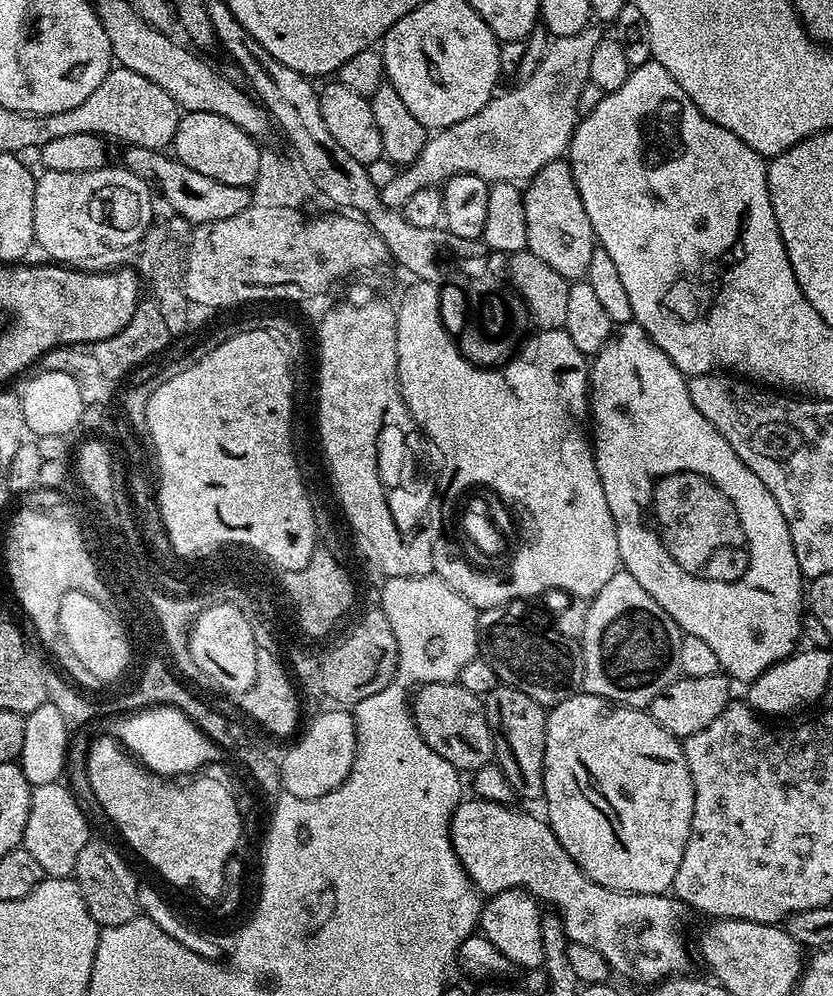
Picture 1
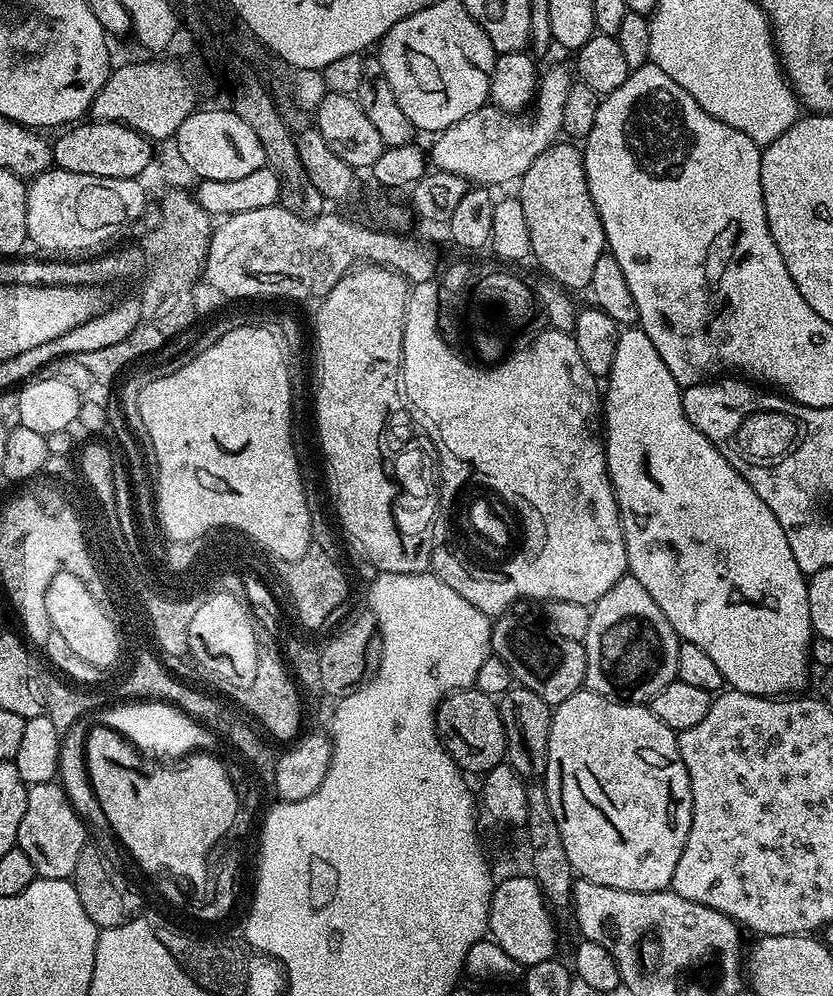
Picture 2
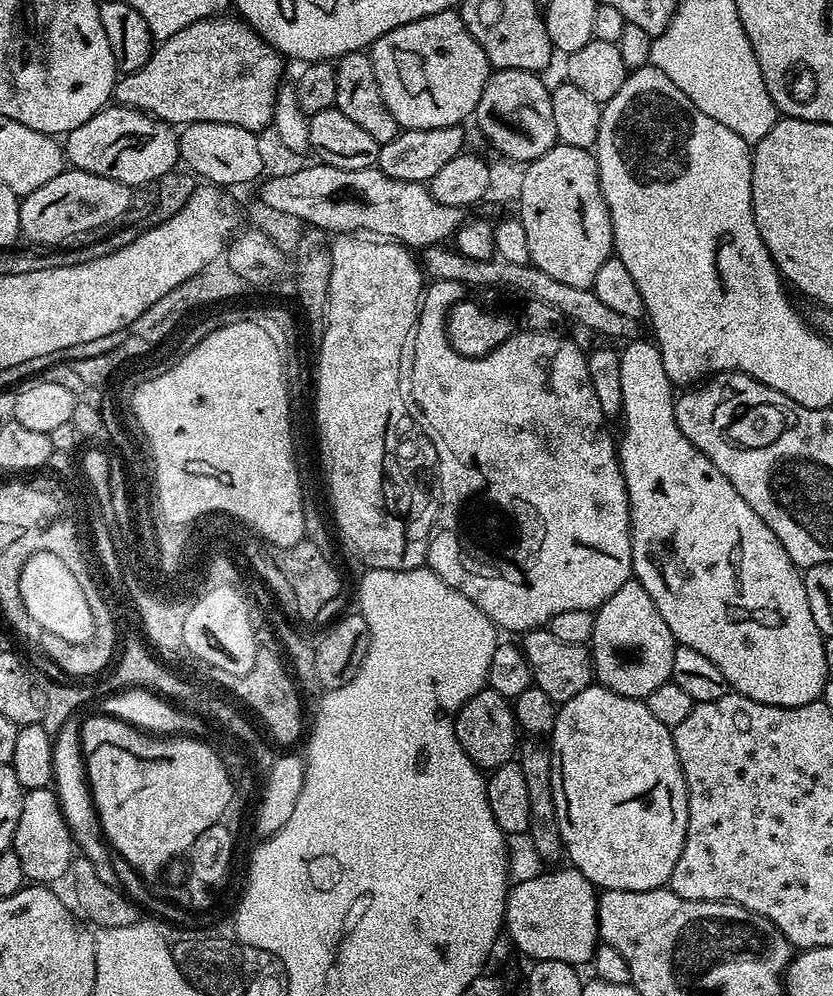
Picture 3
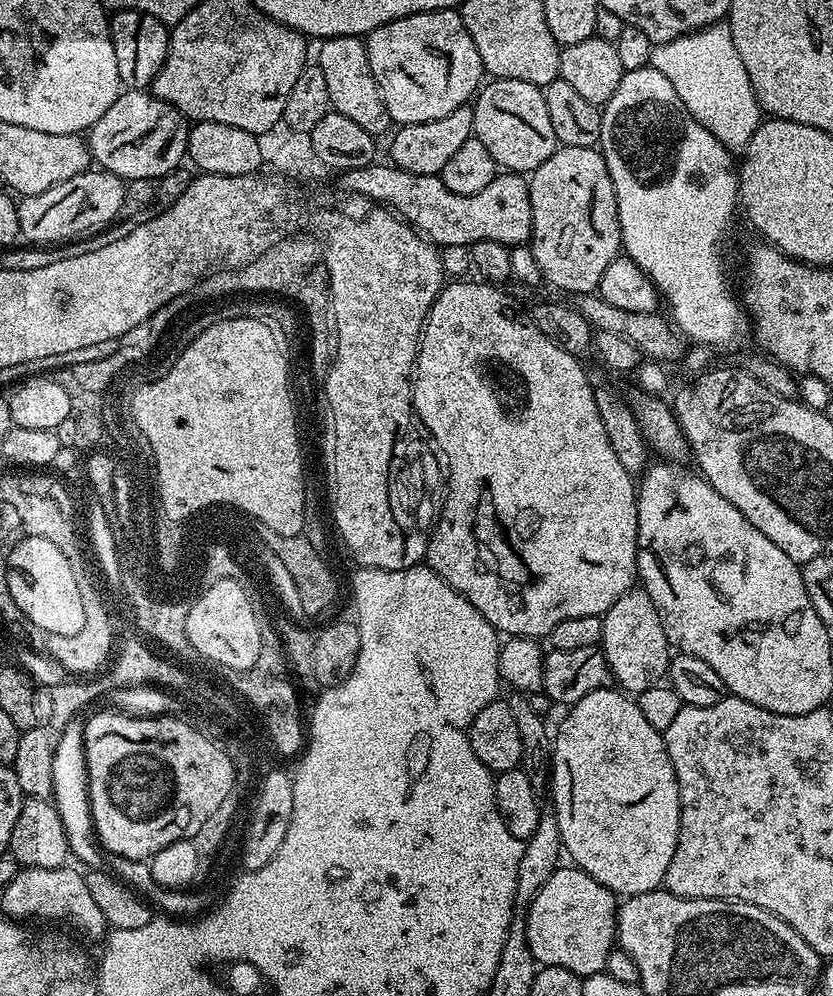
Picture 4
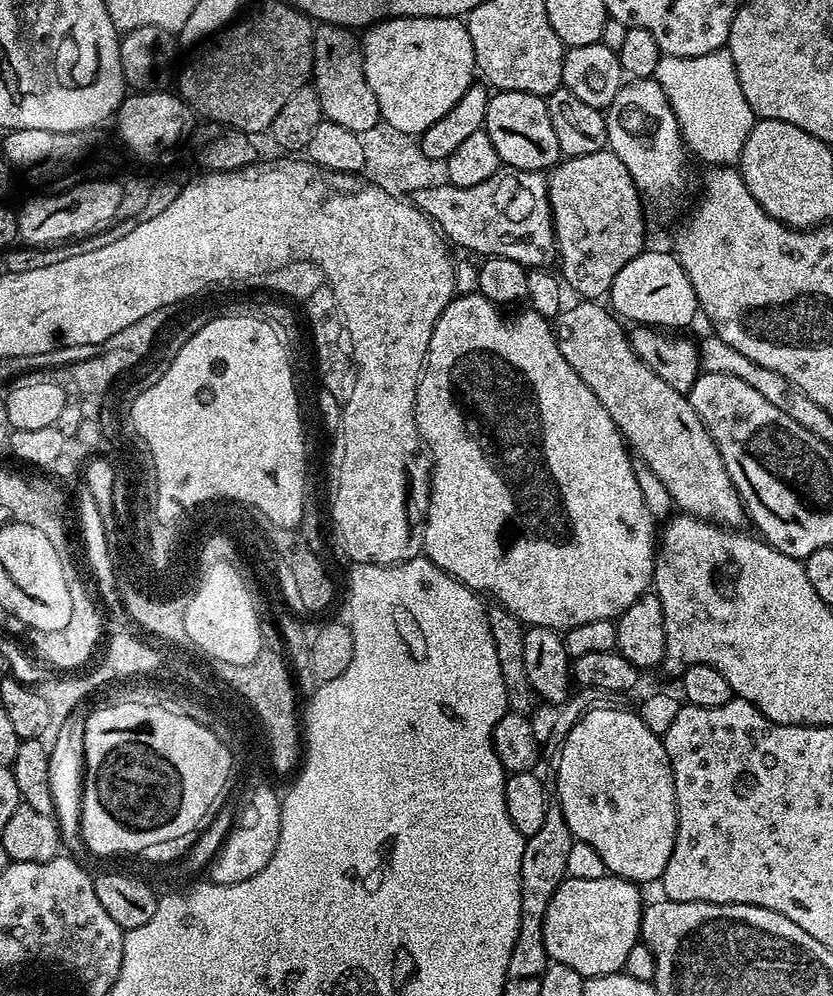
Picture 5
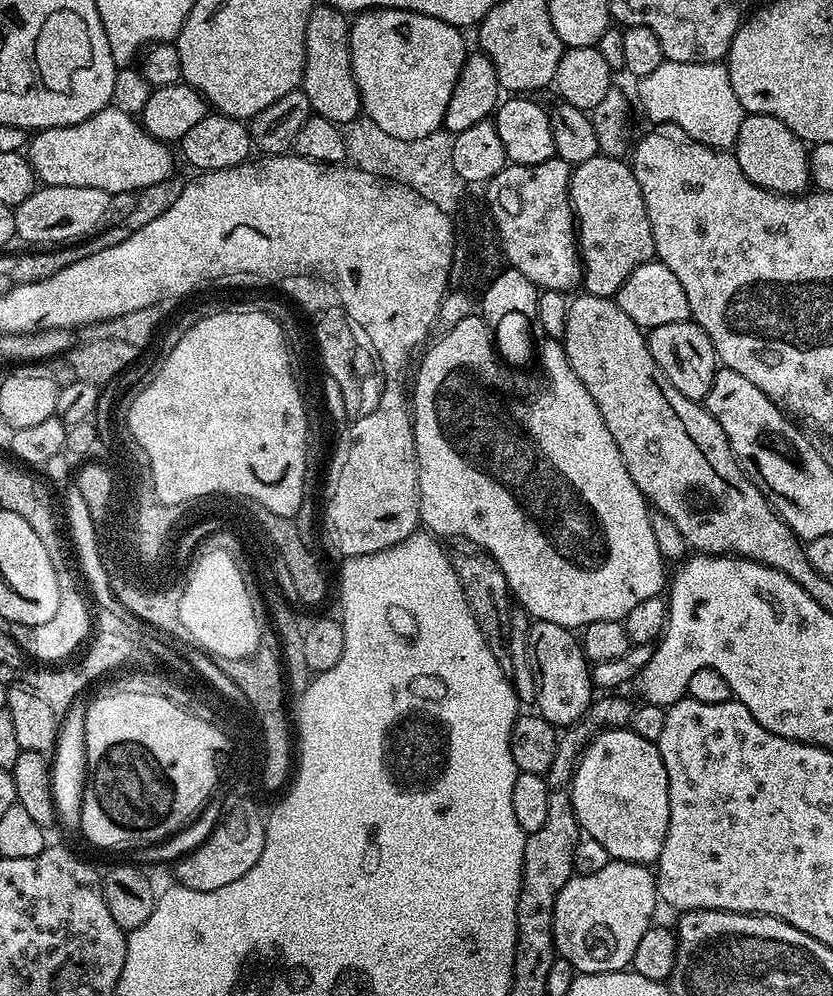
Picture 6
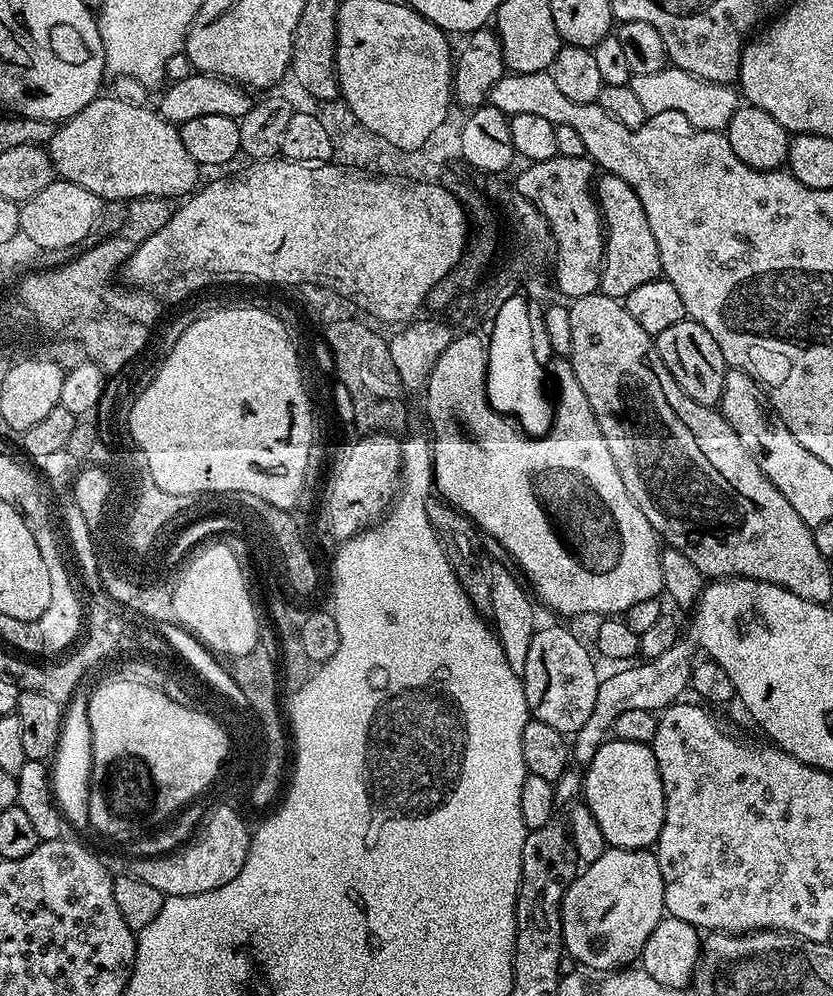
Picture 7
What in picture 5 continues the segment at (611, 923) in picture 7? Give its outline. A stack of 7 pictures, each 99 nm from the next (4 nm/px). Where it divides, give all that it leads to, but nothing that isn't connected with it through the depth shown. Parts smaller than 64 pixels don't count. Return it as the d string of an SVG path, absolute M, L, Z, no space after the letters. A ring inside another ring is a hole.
M603 875L564 879L546 906L544 945L549 961L565 963L585 978L617 975L630 946L640 940L641 889L621 876Z

